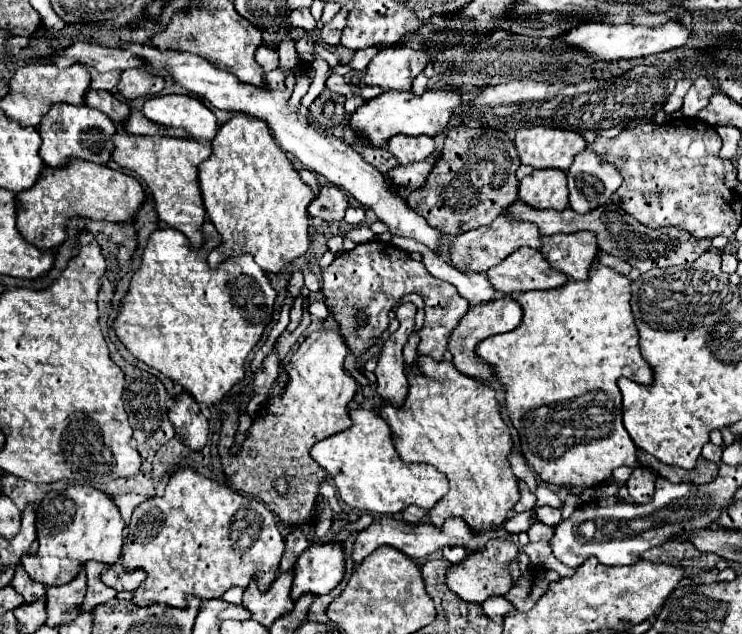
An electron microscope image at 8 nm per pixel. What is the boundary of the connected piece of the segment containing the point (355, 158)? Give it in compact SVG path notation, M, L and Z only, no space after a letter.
M125 44L123 48L137 52L141 58L145 58L147 66L155 74L159 74L163 70L169 72L175 84L195 92L197 96L211 102L215 108L229 110L229 112L241 112L241 114L265 120L267 126L273 130L275 140L283 148L283 152L297 158L307 170L313 170L313 172L325 176L329 184L343 188L347 194L357 198L365 208L371 208L379 216L379 220L383 220L389 226L389 232L393 236L415 238L415 240L427 244L433 252L439 252L441 232L437 232L435 228L429 228L429 224L425 224L425 220L421 220L421 216L417 216L417 212L413 212L403 202L403 198L399 198L387 186L385 178L371 164L367 164L353 150L351 144L345 144L343 140L327 134L325 130L315 126L309 118L299 116L299 110L287 104L291 98L289 88L285 88L285 90L253 88L253 84L245 84L245 82L237 80L237 76L233 76L231 72L213 68L213 64L209 64L205 58L195 56L195 54L187 54L187 52L161 52L159 48L149 48L149 46L141 46L141 44Z

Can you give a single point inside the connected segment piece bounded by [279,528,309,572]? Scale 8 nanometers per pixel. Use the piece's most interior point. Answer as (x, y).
(296, 542)

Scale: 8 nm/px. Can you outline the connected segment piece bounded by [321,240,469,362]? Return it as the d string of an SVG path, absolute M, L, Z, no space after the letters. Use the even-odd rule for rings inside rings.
M371 240L365 244L357 244L351 252L341 252L335 256L331 266L323 270L323 294L327 296L327 306L333 310L339 322L339 332L345 338L347 348L353 356L365 354L375 338L389 326L389 310L407 294L419 294L425 302L425 322L419 330L419 356L431 356L441 362L447 350L449 332L457 326L457 322L469 310L469 302L459 296L459 292L437 278L433 278L421 262L415 262L407 252L395 248L389 242ZM359 314L365 318L363 326L359 322Z

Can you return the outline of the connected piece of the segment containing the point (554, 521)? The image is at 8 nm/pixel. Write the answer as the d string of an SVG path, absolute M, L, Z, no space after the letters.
M541 506L541 508L537 508L535 516L537 516L539 522L543 522L543 524L547 524L547 526L557 526L557 524L561 522L561 510L555 510L555 508L551 508L551 506Z

